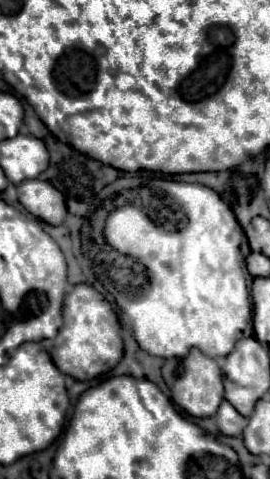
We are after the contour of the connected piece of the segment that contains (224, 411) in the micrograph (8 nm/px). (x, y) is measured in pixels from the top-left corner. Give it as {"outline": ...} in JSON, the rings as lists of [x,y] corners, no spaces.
{"outline":[[[222,401],[218,413],[216,413],[216,425],[218,429],[224,433],[224,435],[230,435],[230,437],[240,437],[244,427],[246,427],[248,419],[238,415],[238,411],[228,403],[228,401]]]}

